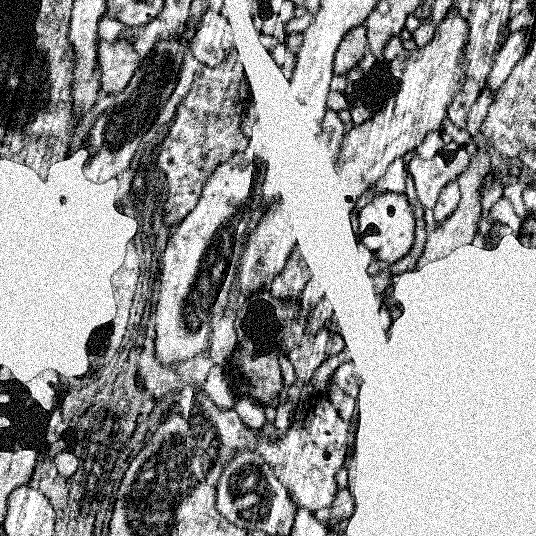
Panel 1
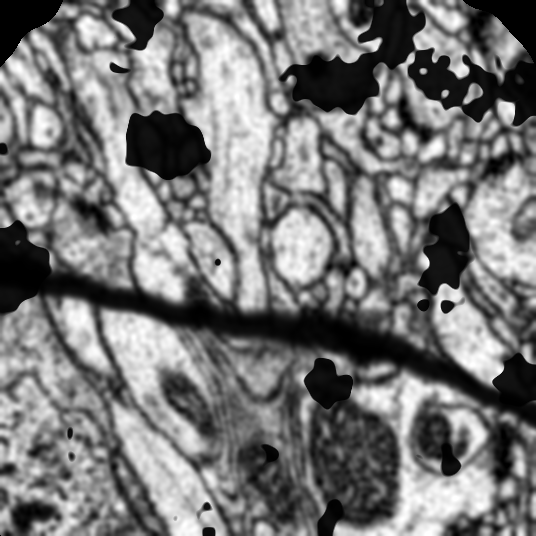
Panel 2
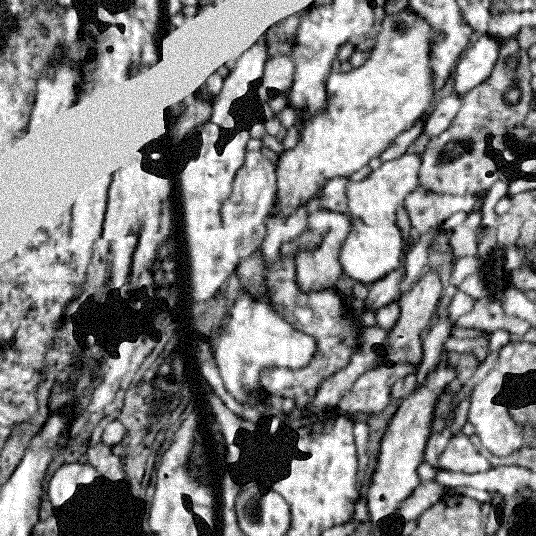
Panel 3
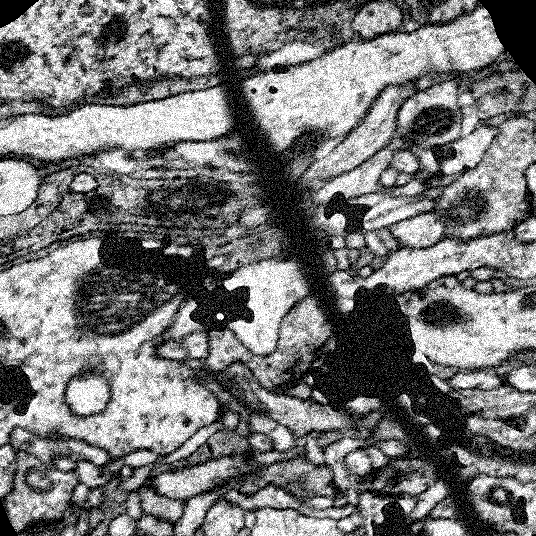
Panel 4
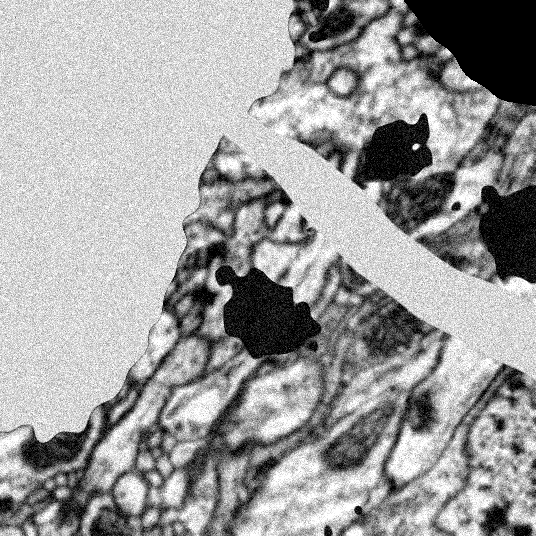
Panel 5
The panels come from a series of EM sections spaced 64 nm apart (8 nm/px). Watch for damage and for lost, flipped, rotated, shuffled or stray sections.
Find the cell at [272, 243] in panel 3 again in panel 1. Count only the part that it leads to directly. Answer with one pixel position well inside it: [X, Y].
[327, 144]

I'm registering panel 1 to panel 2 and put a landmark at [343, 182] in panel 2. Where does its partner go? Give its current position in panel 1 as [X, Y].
[449, 216]

